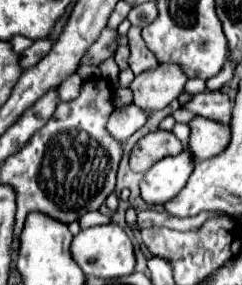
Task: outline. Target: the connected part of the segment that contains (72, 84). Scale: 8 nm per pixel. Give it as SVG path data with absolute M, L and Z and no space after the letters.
M74 73L72 77L68 77L60 85L60 89L58 89L58 99L60 101L72 101L72 99L76 99L78 97L78 91L80 91L80 83L82 83L82 79L80 79L78 73Z

